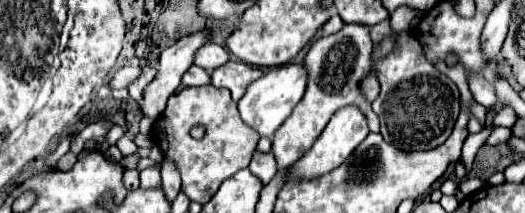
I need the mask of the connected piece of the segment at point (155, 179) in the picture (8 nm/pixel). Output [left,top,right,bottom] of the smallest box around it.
[141,168,161,188]

